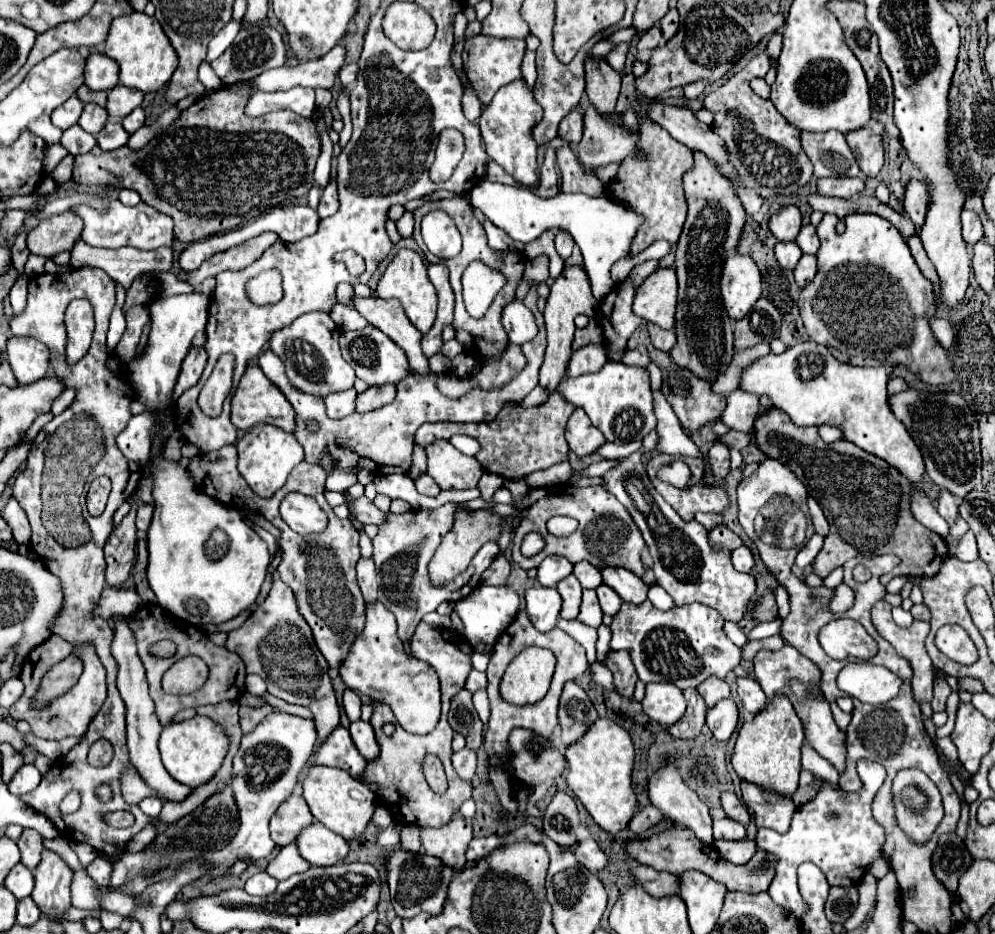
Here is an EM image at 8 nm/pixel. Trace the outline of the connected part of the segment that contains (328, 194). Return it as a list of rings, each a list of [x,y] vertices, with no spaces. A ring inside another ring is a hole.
[[[330,181],[326,185],[326,189],[322,191],[322,197],[320,197],[320,205],[318,205],[318,215],[320,219],[324,217],[330,217],[334,215],[338,209],[338,193],[336,193],[336,183]]]

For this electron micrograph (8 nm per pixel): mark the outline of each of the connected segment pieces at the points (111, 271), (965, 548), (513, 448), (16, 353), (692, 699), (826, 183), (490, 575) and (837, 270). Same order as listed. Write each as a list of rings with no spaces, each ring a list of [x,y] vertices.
[[[82,239],[72,249],[72,267],[98,267],[106,271],[114,281],[118,281],[124,289],[138,275],[148,271],[168,271],[172,267],[172,247],[160,247],[154,251],[140,251],[134,247],[120,249],[96,249],[86,245]]]
[[[966,531],[954,551],[954,557],[960,561],[976,561],[978,559],[978,549],[976,549],[976,539],[972,531]]]
[[[554,392],[546,403],[528,409],[522,409],[518,403],[510,401],[508,405],[504,405],[504,409],[500,409],[496,419],[490,423],[450,423],[450,421],[424,423],[416,433],[416,443],[426,447],[436,439],[450,439],[456,433],[470,435],[478,439],[482,445],[482,451],[476,455],[476,459],[486,471],[496,473],[504,479],[520,479],[530,475],[532,471],[548,469],[554,463],[568,461],[570,447],[564,439],[564,429],[572,413],[574,407]]]
[[[12,337],[6,353],[18,383],[34,383],[48,373],[50,349],[32,337]]]
[[[686,689],[684,697],[686,697],[686,703],[688,703],[688,709],[680,717],[680,721],[676,721],[670,727],[670,733],[678,739],[696,739],[700,735],[704,723],[706,723],[708,707],[706,707],[706,703],[702,701],[702,697],[696,689]]]
[[[836,177],[836,179],[820,179],[818,181],[818,193],[826,195],[826,197],[844,197],[850,199],[854,195],[858,195],[860,191],[864,191],[864,177],[854,177],[854,179],[844,179],[844,177]]]
[[[498,555],[494,563],[482,573],[482,581],[488,585],[504,585],[510,575],[510,563],[504,555]]]
[[[824,215],[820,225],[816,227],[820,237],[818,273],[814,281],[802,289],[800,295],[800,315],[808,335],[816,343],[830,347],[834,357],[852,365],[908,365],[914,373],[920,375],[926,385],[942,387],[946,383],[952,383],[956,379],[952,361],[944,347],[940,347],[928,325],[928,319],[936,309],[932,283],[920,273],[904,237],[898,233],[898,229],[888,225],[888,221],[876,215],[846,215],[844,235],[836,235],[836,223],[836,215]]]

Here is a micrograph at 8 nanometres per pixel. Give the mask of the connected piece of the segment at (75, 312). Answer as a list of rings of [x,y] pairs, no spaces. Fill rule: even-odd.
[[[76,299],[68,305],[66,329],[68,329],[66,357],[68,357],[68,363],[76,363],[88,353],[92,333],[94,333],[92,305],[86,299]]]

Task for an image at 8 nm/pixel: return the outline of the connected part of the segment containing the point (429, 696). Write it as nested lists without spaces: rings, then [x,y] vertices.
[[[380,601],[366,607],[366,627],[342,663],[340,677],[352,691],[360,691],[372,701],[388,705],[398,723],[410,733],[432,731],[440,719],[440,685],[436,671],[428,663],[404,655],[402,641],[396,635],[396,619]]]

